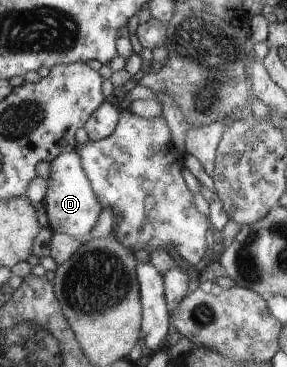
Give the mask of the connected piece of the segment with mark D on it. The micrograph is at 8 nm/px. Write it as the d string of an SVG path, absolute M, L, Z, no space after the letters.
M76 151L65 152L50 162L48 191L42 201L53 231L74 238L88 238L89 231L97 231L97 223L101 223L102 207L81 164L82 161Z

